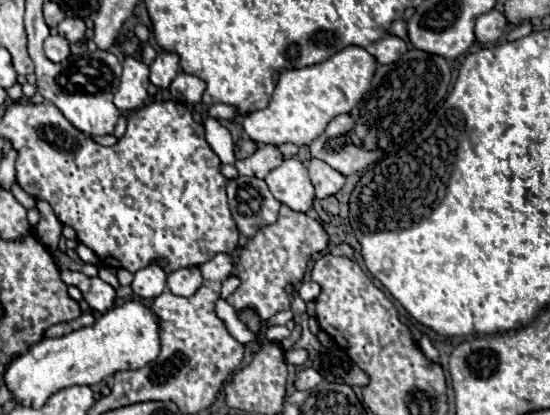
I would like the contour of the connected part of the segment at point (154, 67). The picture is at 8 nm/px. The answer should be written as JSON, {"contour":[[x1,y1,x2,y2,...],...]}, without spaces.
{"contour":[[162,51,156,55,156,59,150,65,150,81,156,87,166,89,172,83,172,79,178,75,178,71,180,71,180,57,176,53]]}

